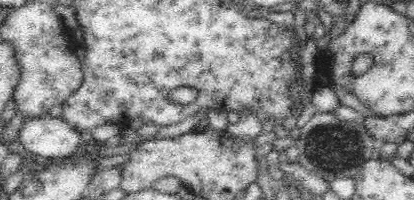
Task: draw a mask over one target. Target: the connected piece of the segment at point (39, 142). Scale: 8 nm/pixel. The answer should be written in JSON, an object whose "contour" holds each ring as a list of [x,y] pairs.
{"contour":[[[43,115],[25,120],[16,140],[35,157],[43,159],[68,158],[78,154],[84,147],[79,133],[61,117]]]}

